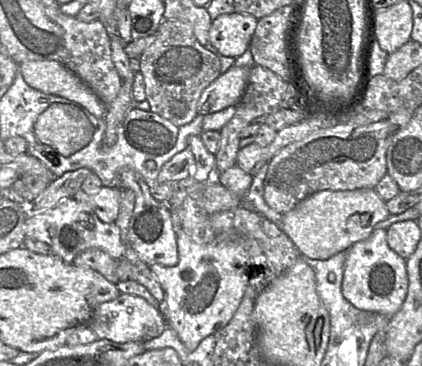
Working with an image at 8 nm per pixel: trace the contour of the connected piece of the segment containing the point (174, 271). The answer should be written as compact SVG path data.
M180 208L171 210L176 233L179 261L175 266L149 265L164 291L167 326L174 329L189 350L219 329L225 327L244 296L250 279L249 256L237 233L221 233L210 244L195 243L182 227Z

